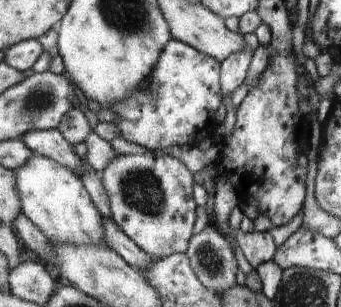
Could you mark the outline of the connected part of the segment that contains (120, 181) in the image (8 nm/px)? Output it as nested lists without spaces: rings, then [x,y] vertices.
[[[147,151],[138,155],[119,155],[102,171],[111,219],[153,262],[175,253],[185,253],[189,246],[196,217],[193,180],[177,180],[181,168],[185,166],[181,166],[179,160],[161,152]]]

